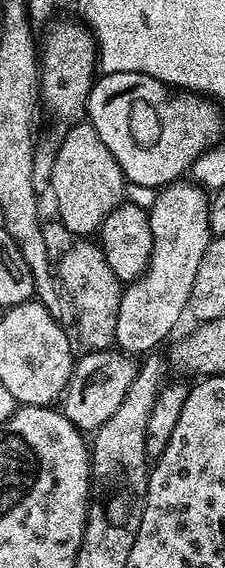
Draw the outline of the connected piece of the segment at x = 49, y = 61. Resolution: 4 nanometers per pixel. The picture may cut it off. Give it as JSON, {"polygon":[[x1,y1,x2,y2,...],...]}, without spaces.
{"polygon":[[83,21,56,22,48,30,48,35,42,40,42,65,40,69,40,95,42,106,52,113,56,122,61,122,61,127,67,128,83,119,88,109,88,97,92,91,92,84,98,77,98,47,91,30]]}

